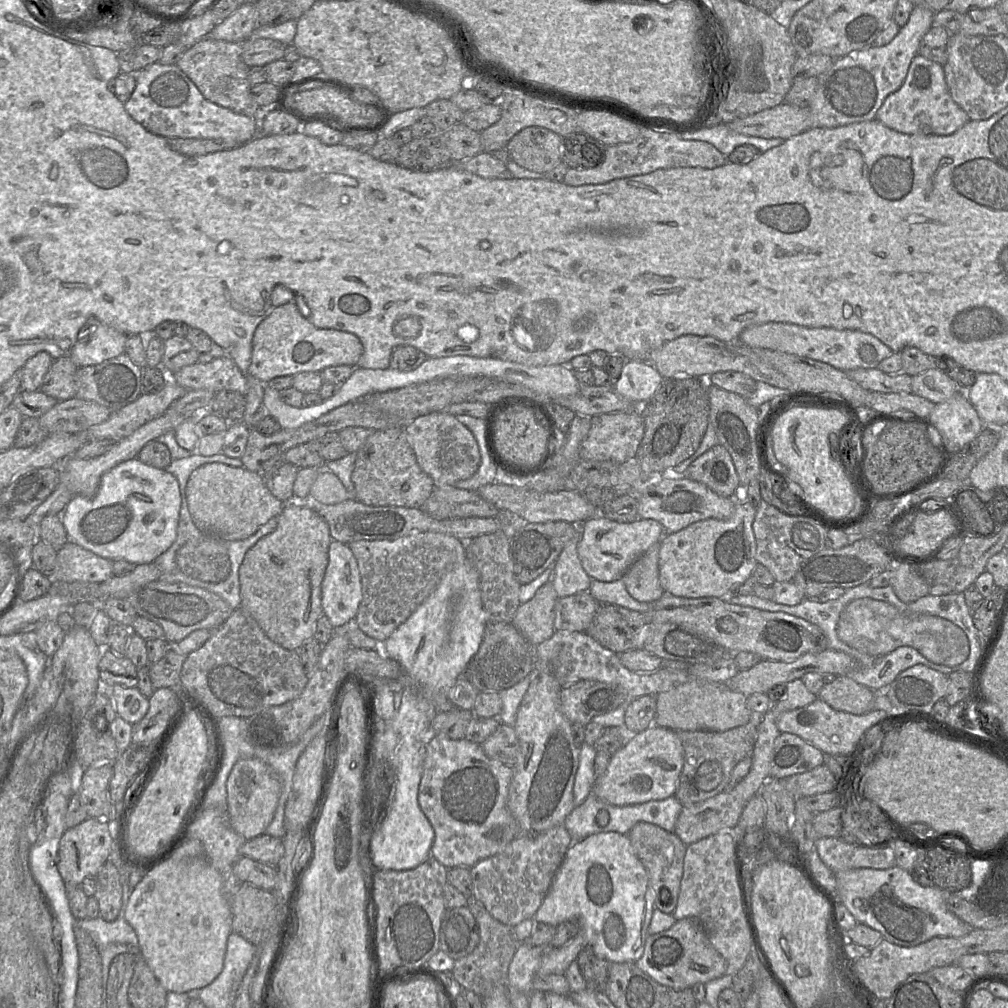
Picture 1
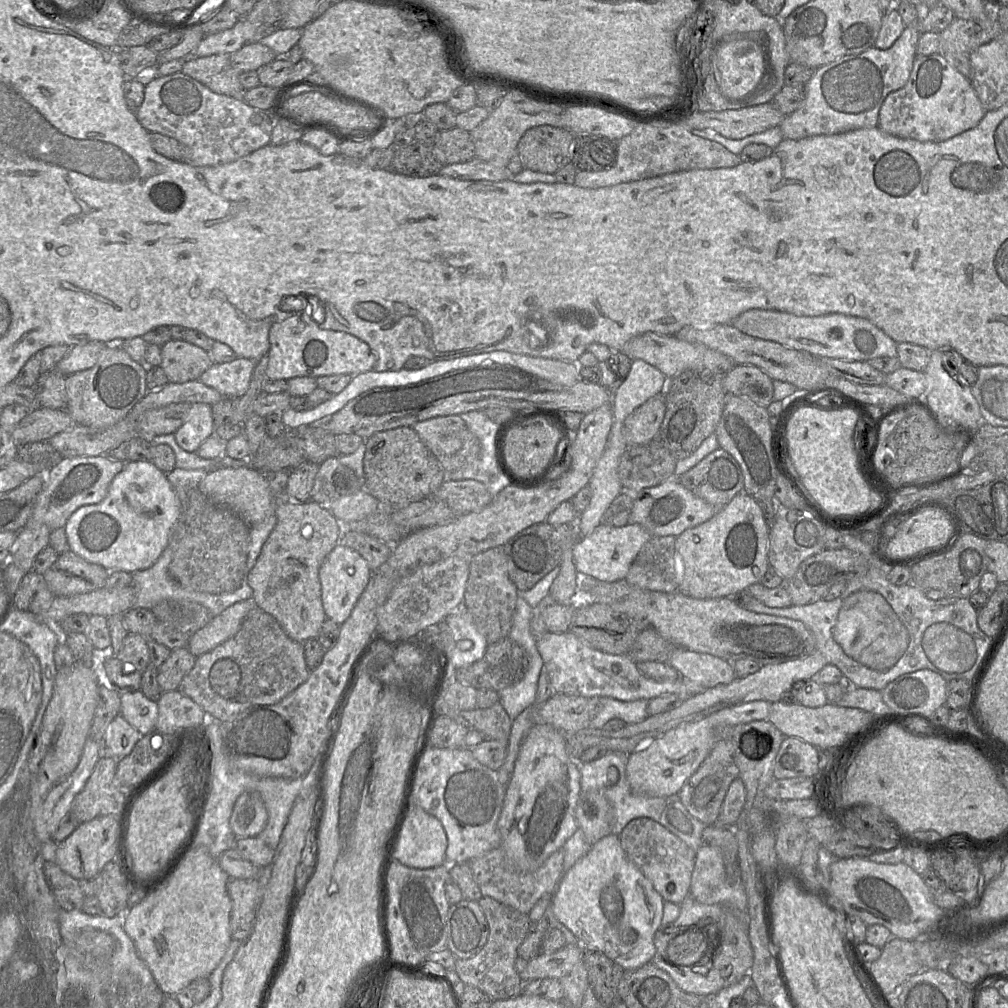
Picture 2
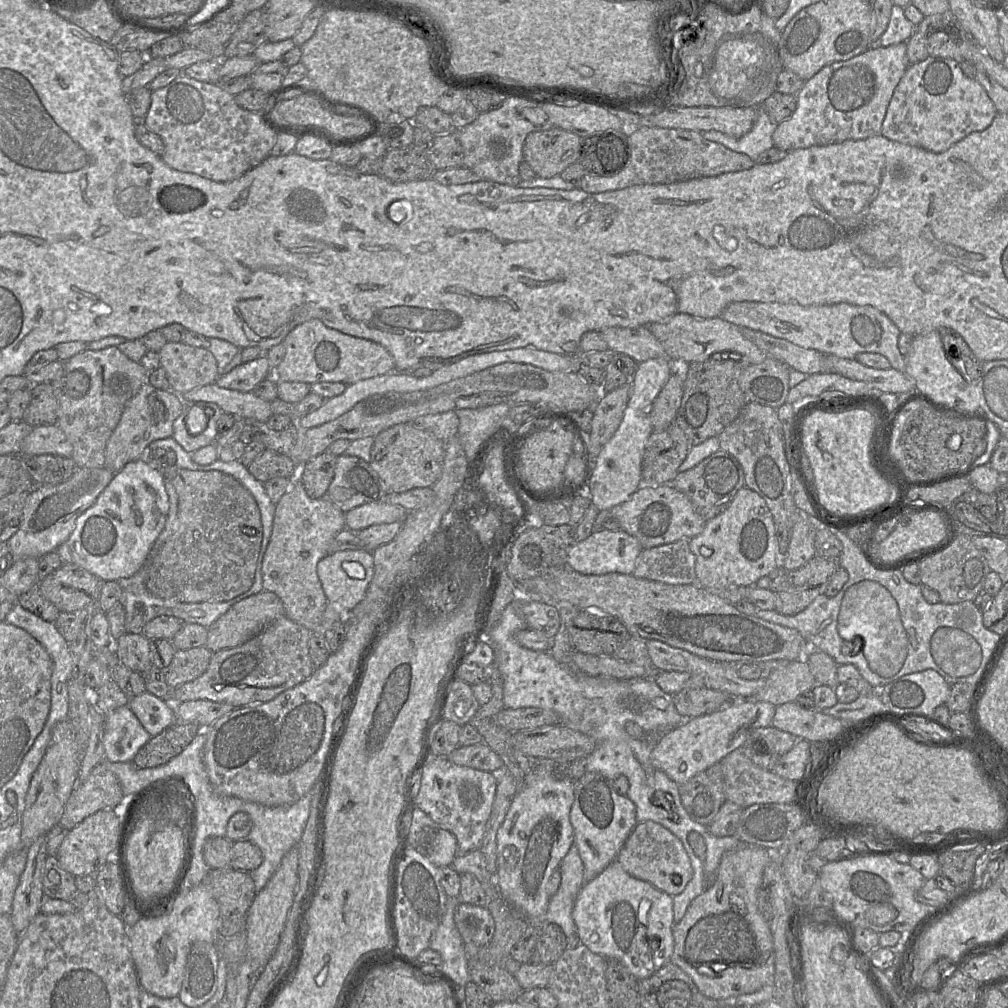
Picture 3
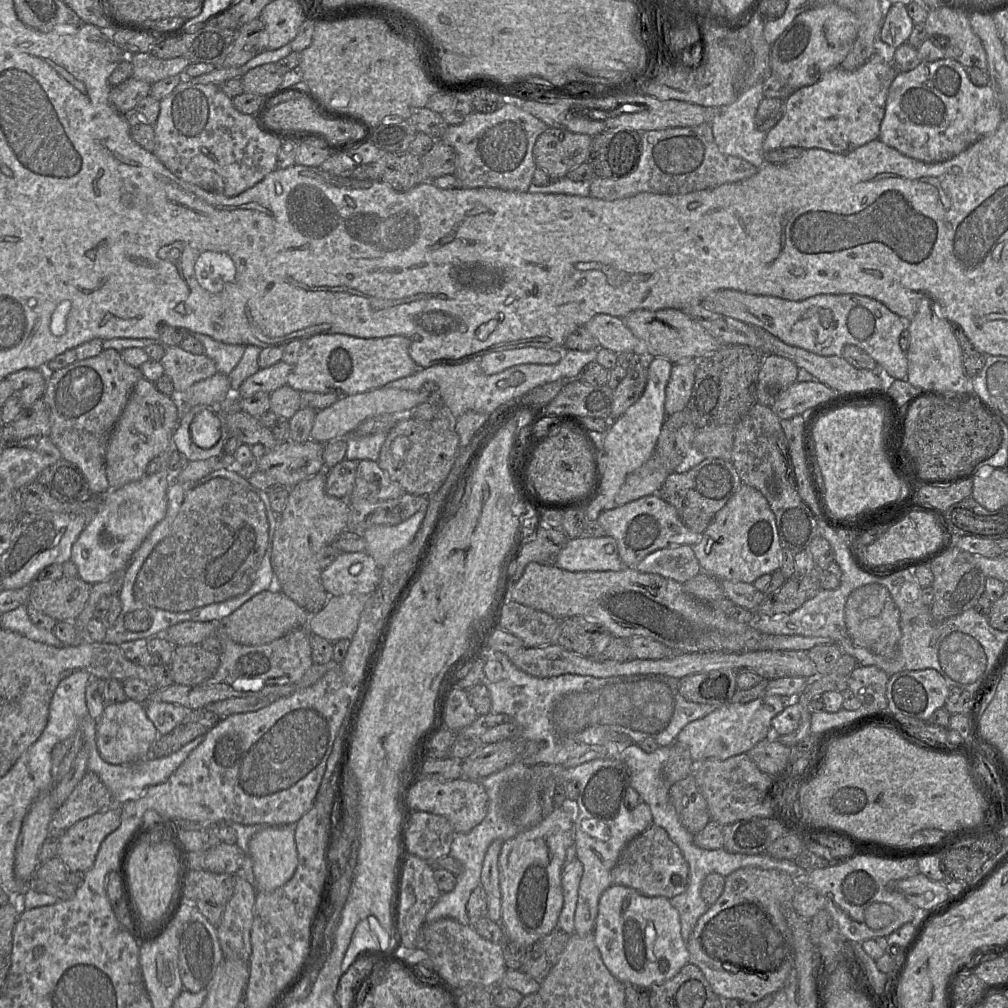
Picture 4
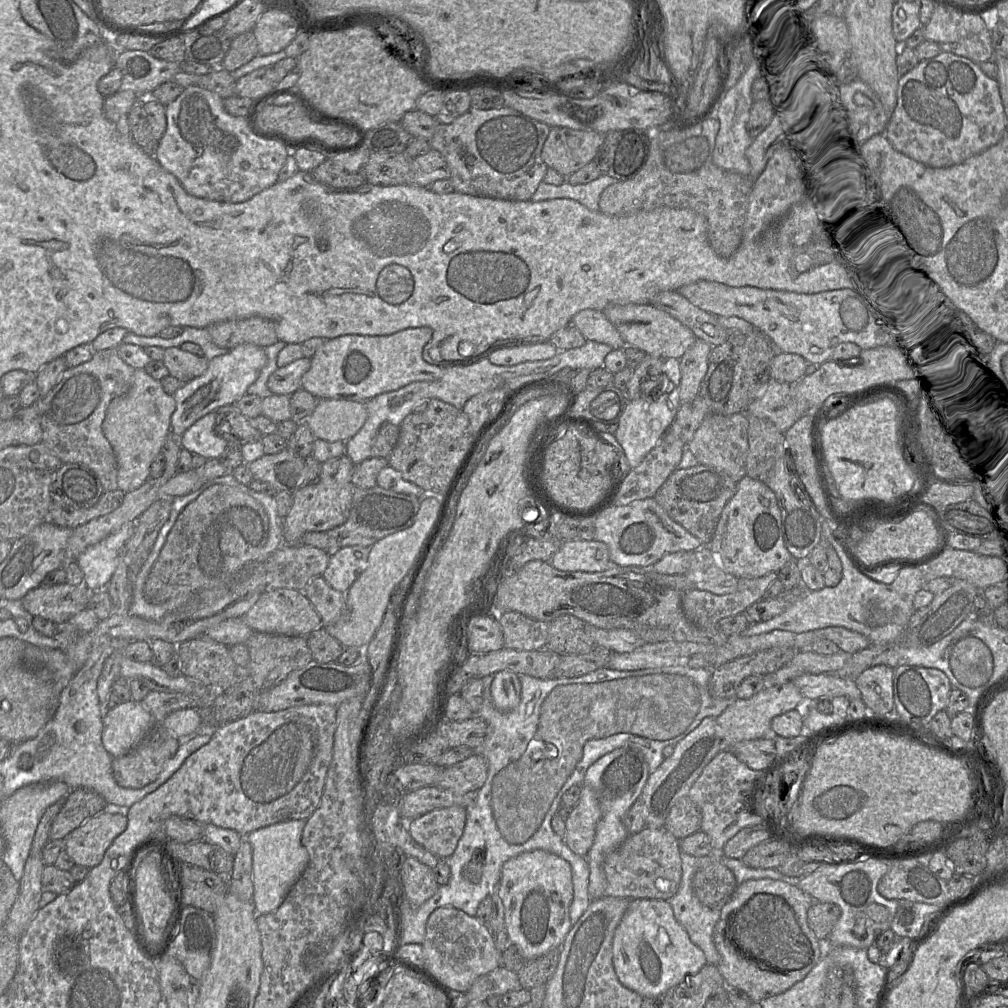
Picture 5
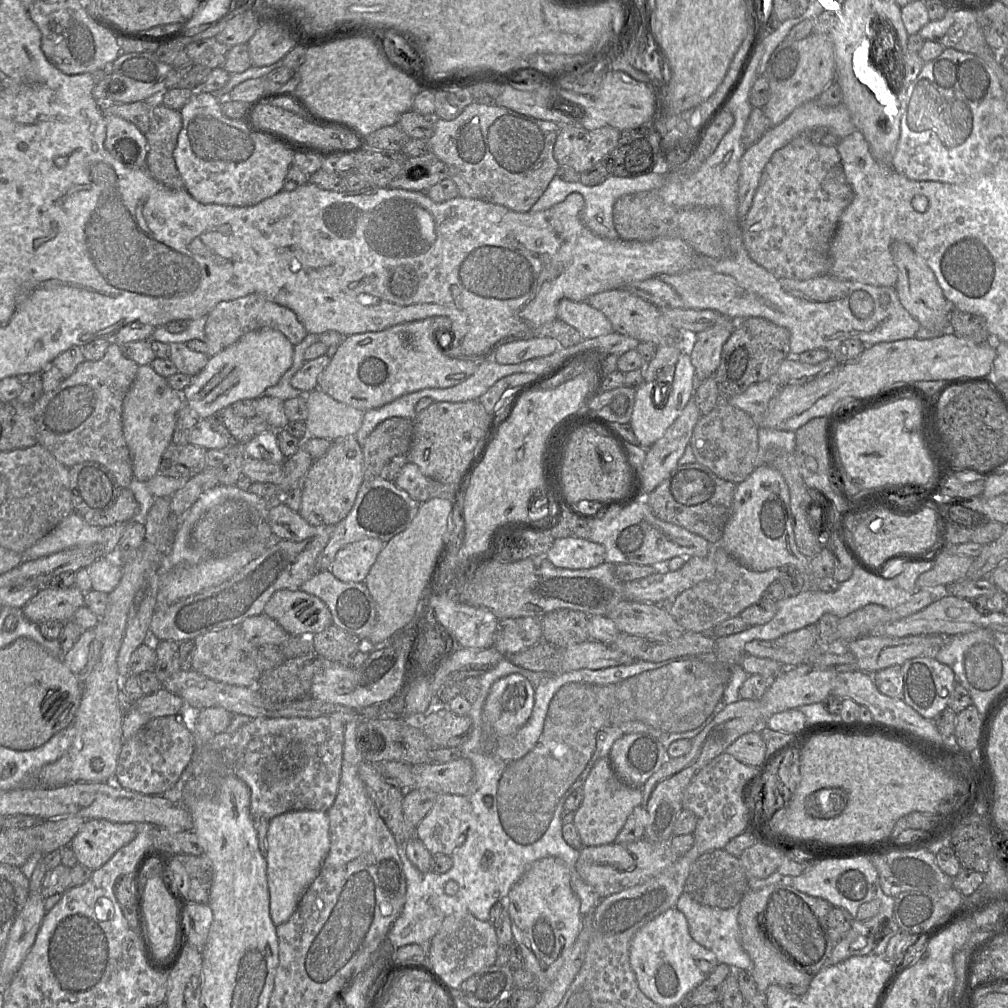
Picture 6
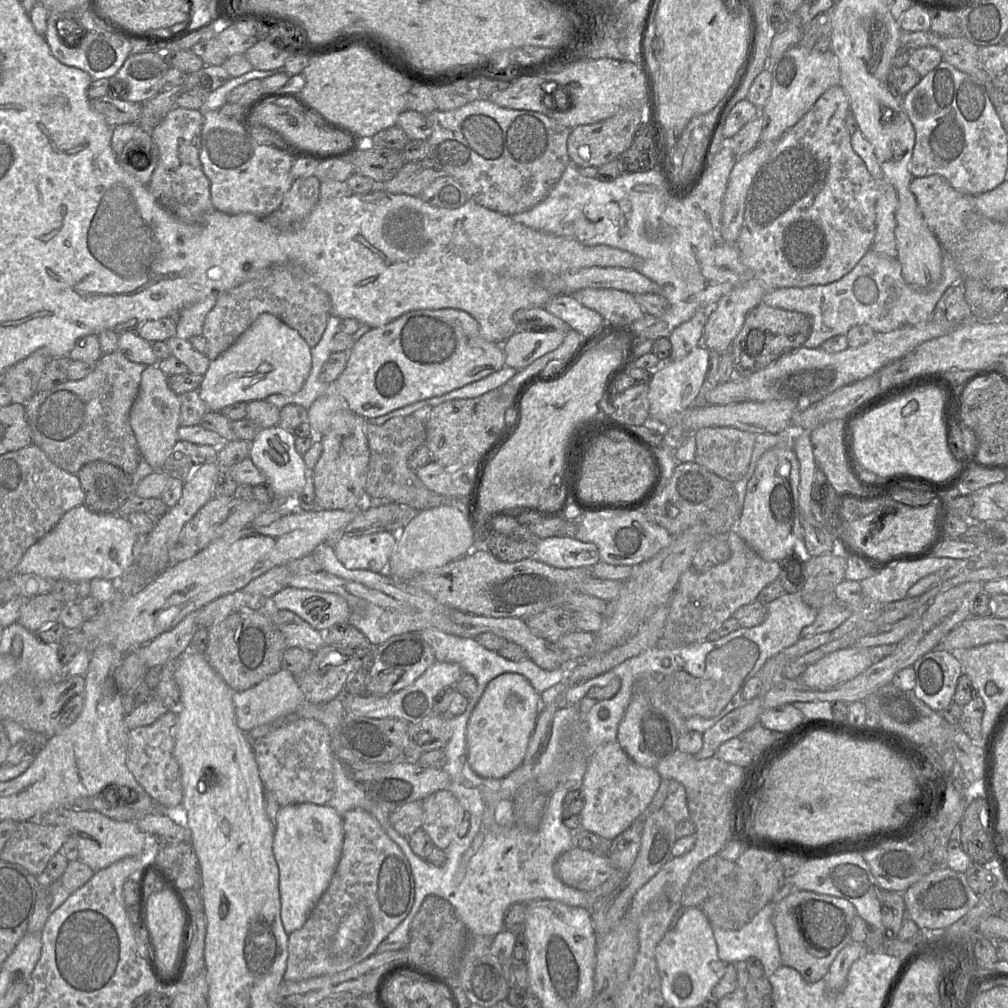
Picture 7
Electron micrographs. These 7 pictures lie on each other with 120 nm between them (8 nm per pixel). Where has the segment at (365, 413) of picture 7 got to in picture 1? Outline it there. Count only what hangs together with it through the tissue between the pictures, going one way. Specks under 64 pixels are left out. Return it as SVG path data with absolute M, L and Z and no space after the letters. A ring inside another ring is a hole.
M295 301L276 308L256 328L252 339L252 356L248 374L262 383L279 376L300 372L320 372L330 366L358 366L364 347L353 333L318 328L300 312Z

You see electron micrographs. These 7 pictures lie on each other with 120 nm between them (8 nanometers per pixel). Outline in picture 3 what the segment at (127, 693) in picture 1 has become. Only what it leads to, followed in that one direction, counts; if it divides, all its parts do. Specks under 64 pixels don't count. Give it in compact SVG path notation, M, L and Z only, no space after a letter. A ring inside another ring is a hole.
M148 691L130 698L128 705L151 736L158 735L175 722L171 702Z

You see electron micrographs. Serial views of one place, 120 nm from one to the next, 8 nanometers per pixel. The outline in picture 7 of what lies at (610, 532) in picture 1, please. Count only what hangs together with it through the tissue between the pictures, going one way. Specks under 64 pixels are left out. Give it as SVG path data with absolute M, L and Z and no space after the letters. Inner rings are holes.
M568 536L542 539L533 558L556 568L592 568L600 561L599 551L594 543Z

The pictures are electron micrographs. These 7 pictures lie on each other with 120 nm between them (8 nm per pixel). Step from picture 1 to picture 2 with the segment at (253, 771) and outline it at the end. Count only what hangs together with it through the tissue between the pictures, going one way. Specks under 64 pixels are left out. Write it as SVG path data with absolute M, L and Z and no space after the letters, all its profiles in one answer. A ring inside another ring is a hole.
M245 791L236 800L230 826L237 838L256 837L264 829L268 812L257 791Z

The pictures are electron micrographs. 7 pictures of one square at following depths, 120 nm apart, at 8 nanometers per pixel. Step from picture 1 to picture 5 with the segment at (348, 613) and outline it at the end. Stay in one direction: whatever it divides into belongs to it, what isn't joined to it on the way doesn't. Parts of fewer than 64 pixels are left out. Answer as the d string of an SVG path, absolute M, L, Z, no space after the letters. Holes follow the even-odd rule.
M370 546L343 547L331 555L322 577L335 590L344 592L367 568Z

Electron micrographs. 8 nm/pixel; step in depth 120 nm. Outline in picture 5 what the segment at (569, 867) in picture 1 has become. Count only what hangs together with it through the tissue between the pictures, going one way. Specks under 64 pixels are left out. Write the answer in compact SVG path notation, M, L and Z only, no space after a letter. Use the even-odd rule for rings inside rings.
M633 899L615 929L612 960L620 983L642 997L664 995L687 976L701 970L707 959L676 920L667 900Z

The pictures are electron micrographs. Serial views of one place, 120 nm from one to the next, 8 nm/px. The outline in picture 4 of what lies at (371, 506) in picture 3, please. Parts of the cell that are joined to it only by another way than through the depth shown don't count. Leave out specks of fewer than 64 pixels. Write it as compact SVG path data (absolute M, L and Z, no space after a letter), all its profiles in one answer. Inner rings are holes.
M422 507L410 518L397 525L376 525L363 533L366 552L380 568L384 568L395 553L413 541L425 514L426 507Z

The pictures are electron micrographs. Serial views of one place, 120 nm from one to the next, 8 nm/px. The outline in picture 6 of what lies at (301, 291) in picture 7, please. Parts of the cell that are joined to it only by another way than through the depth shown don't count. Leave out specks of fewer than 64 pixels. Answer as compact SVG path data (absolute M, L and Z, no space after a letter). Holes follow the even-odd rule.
M253 293L234 300L222 301L209 312L205 324L207 356L214 356L235 344L248 332L263 327L279 330L293 345L299 344L308 334L293 310L279 305L261 294Z

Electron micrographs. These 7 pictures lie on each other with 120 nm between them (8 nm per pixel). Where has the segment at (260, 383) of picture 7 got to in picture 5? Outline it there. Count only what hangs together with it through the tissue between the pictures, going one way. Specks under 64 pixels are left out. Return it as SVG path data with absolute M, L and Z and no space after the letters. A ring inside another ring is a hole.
M253 344L238 345L210 359L202 375L182 384L174 393L176 408L171 416L170 434L181 437L194 422L204 415L222 406L234 404L247 394L248 387L257 380L266 362L264 347Z

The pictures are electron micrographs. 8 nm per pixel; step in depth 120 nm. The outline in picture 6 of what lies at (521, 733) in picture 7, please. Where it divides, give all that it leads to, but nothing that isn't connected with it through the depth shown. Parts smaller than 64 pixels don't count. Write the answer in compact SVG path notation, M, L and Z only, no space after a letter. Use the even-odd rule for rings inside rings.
M519 673L495 681L486 698L483 716L486 727L494 734L516 733L529 720L535 703L535 687Z

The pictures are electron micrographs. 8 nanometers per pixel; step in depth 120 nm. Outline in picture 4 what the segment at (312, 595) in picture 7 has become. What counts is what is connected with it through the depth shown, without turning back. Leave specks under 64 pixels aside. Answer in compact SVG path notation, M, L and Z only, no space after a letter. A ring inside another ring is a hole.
M277 588L262 591L246 601L229 616L219 621L220 629L234 642L261 645L272 642L290 631L306 627L310 615Z

